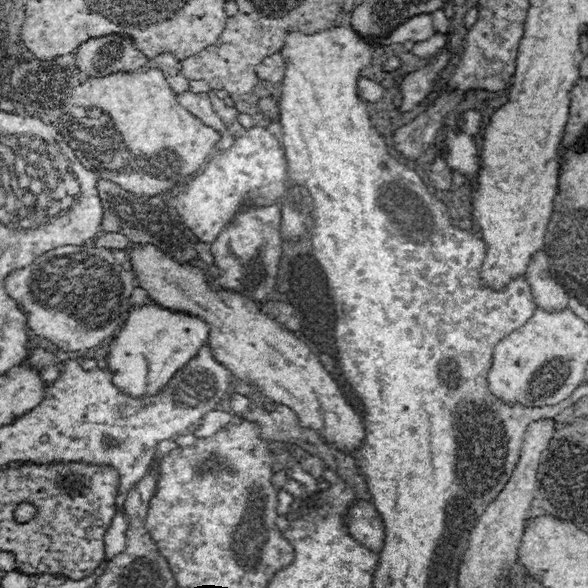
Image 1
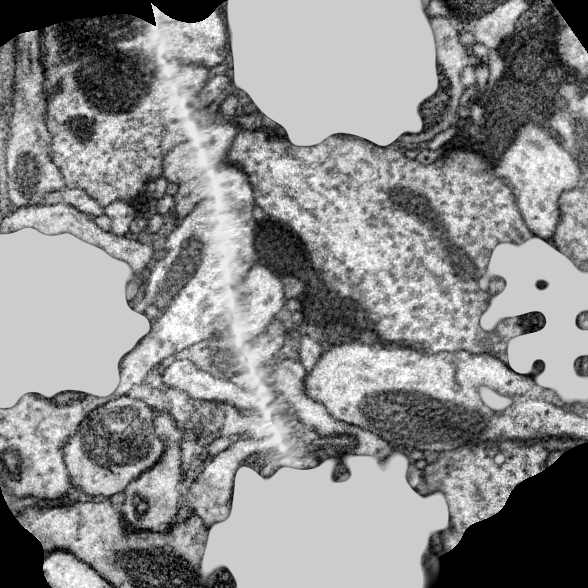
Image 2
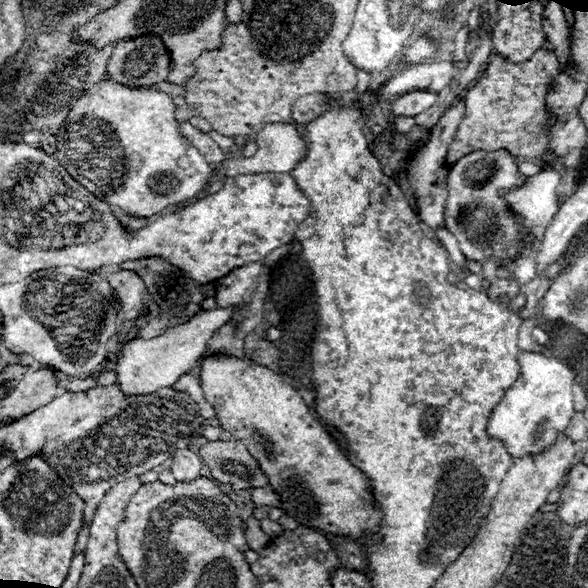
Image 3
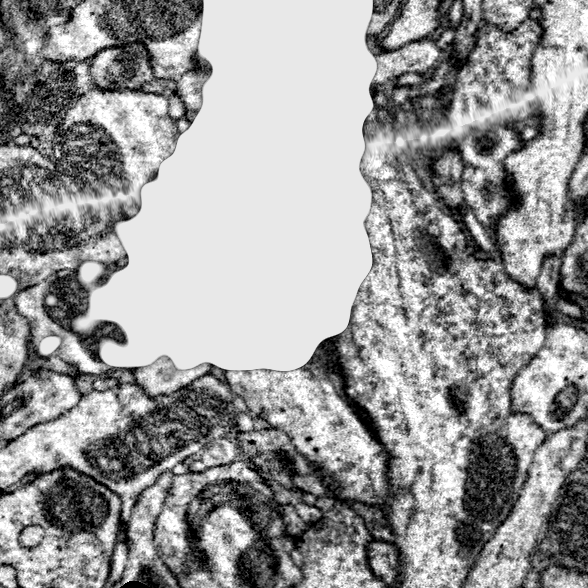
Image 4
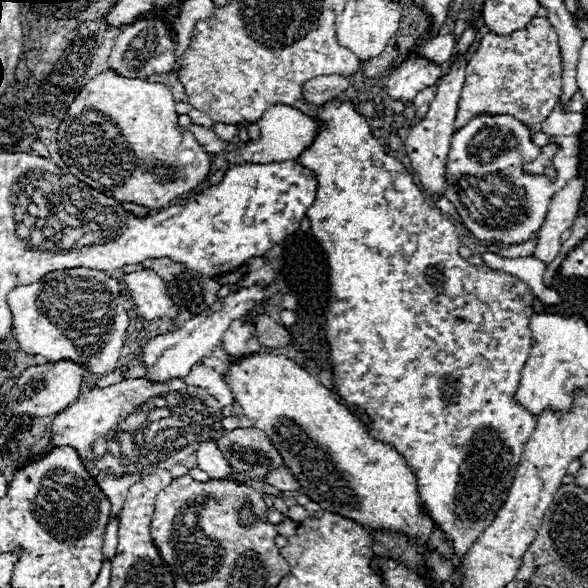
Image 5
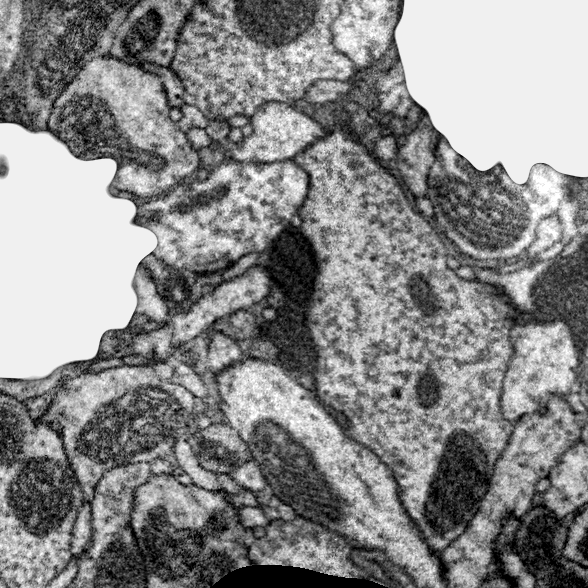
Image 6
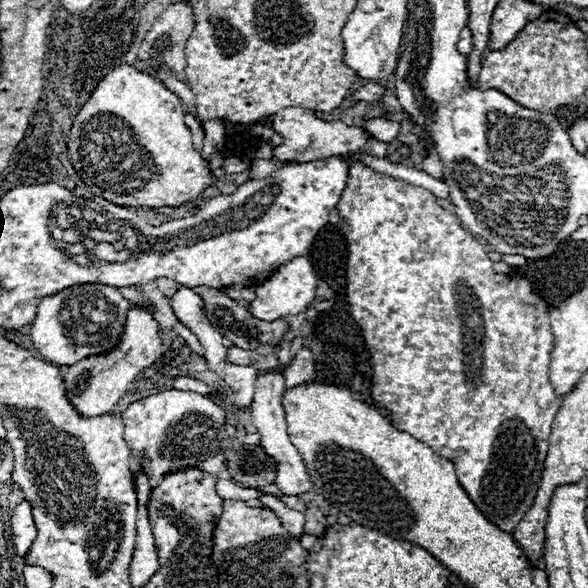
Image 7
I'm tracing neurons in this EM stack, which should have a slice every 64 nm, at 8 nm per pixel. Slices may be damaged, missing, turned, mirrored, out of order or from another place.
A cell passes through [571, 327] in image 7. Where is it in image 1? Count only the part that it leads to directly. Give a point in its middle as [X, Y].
[541, 364]

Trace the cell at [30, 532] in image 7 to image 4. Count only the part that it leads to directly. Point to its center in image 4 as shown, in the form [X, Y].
[121, 438]

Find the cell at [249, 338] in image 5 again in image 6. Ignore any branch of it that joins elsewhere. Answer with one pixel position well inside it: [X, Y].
[223, 353]

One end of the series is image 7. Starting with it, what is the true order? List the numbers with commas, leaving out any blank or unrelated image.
7, 2, 6, 5, 3, 4, 1

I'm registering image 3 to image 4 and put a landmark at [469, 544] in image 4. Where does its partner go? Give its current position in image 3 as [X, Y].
[431, 571]

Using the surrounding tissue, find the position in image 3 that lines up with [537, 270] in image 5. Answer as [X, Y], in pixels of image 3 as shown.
[525, 301]

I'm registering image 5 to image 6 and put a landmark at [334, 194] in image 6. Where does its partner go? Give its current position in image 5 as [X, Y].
[344, 191]

